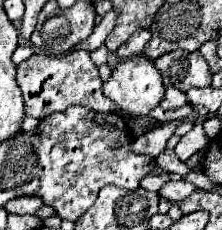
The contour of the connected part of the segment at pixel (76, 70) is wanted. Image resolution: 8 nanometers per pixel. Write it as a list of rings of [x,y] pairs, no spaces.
[[[77,50],[61,58],[51,58],[45,54],[33,54],[27,62],[17,66],[17,84],[23,92],[25,114],[37,120],[65,110],[71,104],[81,104],[87,108],[103,108],[105,112],[119,112],[119,108],[103,96],[101,92],[101,76],[97,66],[89,58],[87,50]]]

